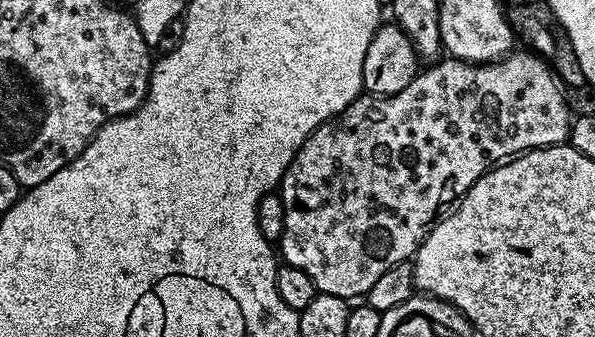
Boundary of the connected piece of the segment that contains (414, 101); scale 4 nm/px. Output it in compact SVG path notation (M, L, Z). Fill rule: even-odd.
M519 48L502 60L487 60L482 64L447 56L428 66L431 66L428 70L427 67L420 69L412 82L401 88L401 92L382 96L364 93L353 99L337 117L330 122L323 122L307 137L305 144L295 154L291 167L285 172L277 190L285 208L285 228L282 236L279 237L277 250L286 265L301 268L301 272L307 273L318 293L341 296L348 300L362 299L369 292L369 288L377 284L378 278L383 273L389 272L389 268L393 268L393 264L414 259L415 251L423 243L428 232L435 227L435 223L439 221L444 211L452 204L458 203L467 190L473 188L475 181L491 167L498 166L504 160L510 160L526 151L542 150L544 146L558 146L568 141L573 114L567 111L567 98L563 95L564 87L555 71L538 54Z

